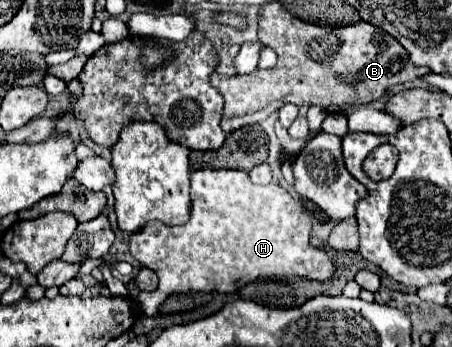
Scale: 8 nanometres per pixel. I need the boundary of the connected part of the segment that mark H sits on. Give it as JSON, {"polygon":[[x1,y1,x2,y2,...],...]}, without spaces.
{"polygon":[[199,169,191,175,191,217,185,225,169,227,161,221,149,221,143,229,129,237,131,255,159,277,159,287,151,293,139,293,135,303,141,315,155,315,157,307,171,293,187,291,219,291,233,293,259,277,305,277,313,281,329,281,335,275,335,261,309,243,311,219,303,207,277,183,255,185,245,171,233,169]]}

